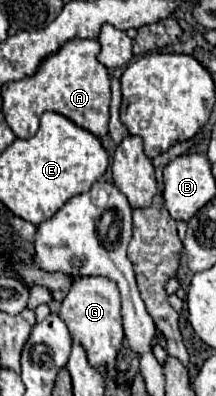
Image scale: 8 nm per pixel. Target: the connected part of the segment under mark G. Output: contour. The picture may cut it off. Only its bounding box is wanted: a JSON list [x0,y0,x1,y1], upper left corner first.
[60,276,124,368]

